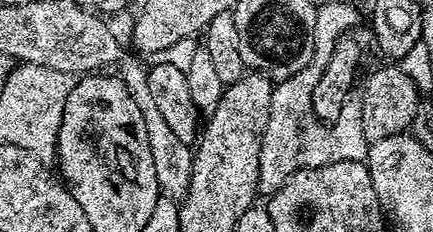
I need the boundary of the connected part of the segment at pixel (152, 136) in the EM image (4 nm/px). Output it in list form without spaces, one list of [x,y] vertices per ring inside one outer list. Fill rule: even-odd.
[[[121,54],[119,61],[114,64],[115,70],[125,83],[132,100],[138,104],[138,109],[142,109],[142,117],[146,120],[146,137],[150,141],[150,157],[154,157],[154,173],[158,177],[161,192],[173,197],[183,197],[188,194],[188,189],[192,185],[193,148],[186,141],[180,140],[170,130],[170,124],[162,118],[162,112],[158,110],[158,105],[150,93],[148,67],[139,54],[131,54]]]

